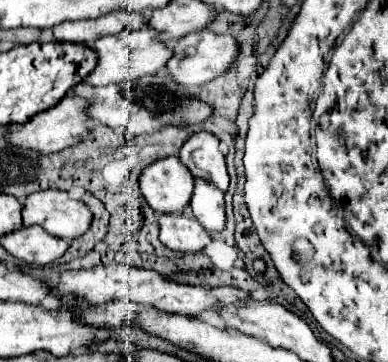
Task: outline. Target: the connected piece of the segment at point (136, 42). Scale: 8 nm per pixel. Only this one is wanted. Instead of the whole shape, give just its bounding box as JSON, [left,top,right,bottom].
[87,28,171,86]

